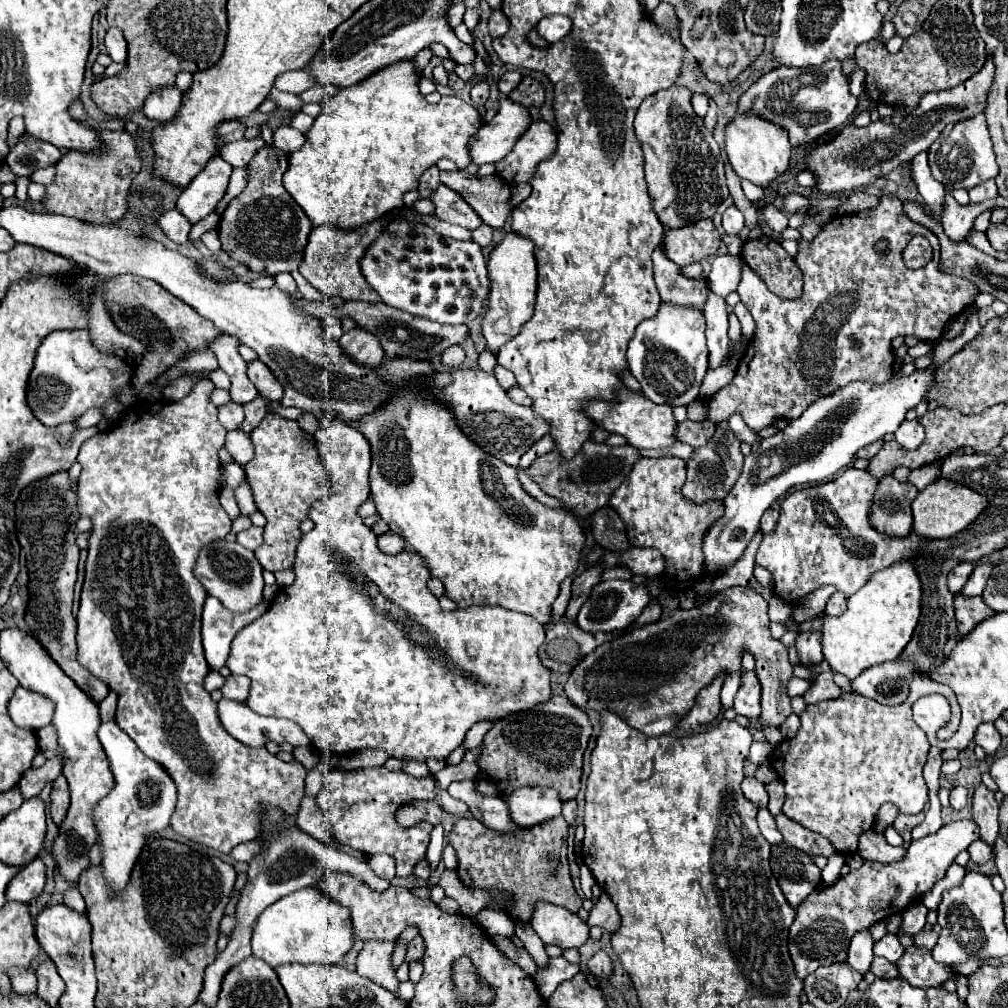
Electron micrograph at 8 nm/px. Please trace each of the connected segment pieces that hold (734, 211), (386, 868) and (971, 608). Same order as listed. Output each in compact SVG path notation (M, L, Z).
M730 206L724 214L722 214L722 226L726 230L726 234L738 234L744 226L744 216L736 206Z
M376 854L368 860L368 864L372 866L372 870L384 878L384 880L392 880L396 876L396 864L394 864L394 858L388 856L388 854Z
M958 594L954 598L954 612L956 612L956 624L958 632L966 636L976 624L980 624L984 618L990 618L994 610L990 610L982 598L964 598Z

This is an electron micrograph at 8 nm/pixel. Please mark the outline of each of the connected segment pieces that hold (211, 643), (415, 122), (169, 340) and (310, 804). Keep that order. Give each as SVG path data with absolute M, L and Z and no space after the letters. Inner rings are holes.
M208 596L202 614L202 644L204 656L212 670L220 670L230 654L232 638L250 622L264 614L262 608L252 608L248 614L234 614L224 610L218 598Z
M414 60L398 62L396 66L376 70L372 78L364 78L356 86L342 88L324 98L322 114L306 134L306 144L290 154L290 166L284 172L284 188L304 208L314 226L328 222L340 228L362 226L390 210L402 208L402 196L408 190L416 190L420 174L440 158L452 158L460 170L470 164L468 140L482 124L478 110L458 96L442 98L440 104L428 104L418 90L420 76Z
M116 276L104 282L104 304L106 310L116 324L116 328L124 334L130 334L148 346L148 352L142 358L142 364L136 368L136 378L132 390L138 398L140 390L150 384L154 378L164 374L172 364L176 364L184 354L194 348L206 348L210 340L214 340L220 330L202 318L194 308L172 296L158 282L140 276Z
M310 796L302 798L300 810L296 814L296 826L324 844L336 842L336 838L332 838L332 830L328 830L328 820L324 810L316 806L316 798L310 798Z

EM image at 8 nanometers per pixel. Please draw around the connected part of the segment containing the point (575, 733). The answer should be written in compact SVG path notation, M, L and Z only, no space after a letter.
M554 694L548 702L532 708L532 710L522 710L516 714L508 714L500 718L490 732L486 734L482 746L484 752L480 756L480 772L488 778L494 780L500 788L502 798L508 798L512 790L520 786L554 786L560 792L562 800L572 800L576 798L580 790L580 776L582 776L582 756L588 746L588 740L592 736L592 722L588 714L574 704L568 702L566 696Z

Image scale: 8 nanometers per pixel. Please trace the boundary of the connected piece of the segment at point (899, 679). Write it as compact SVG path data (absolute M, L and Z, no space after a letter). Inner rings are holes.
M896 658L892 662L882 662L880 666L864 670L864 674L860 674L860 678L852 680L852 686L854 686L854 692L858 692L858 694L864 694L886 706L896 706L896 704L904 702L910 680L918 672L920 670L916 670L916 666L912 666L912 662L900 662L900 658ZM888 684L898 684L896 692L890 694L894 698L888 698Z

